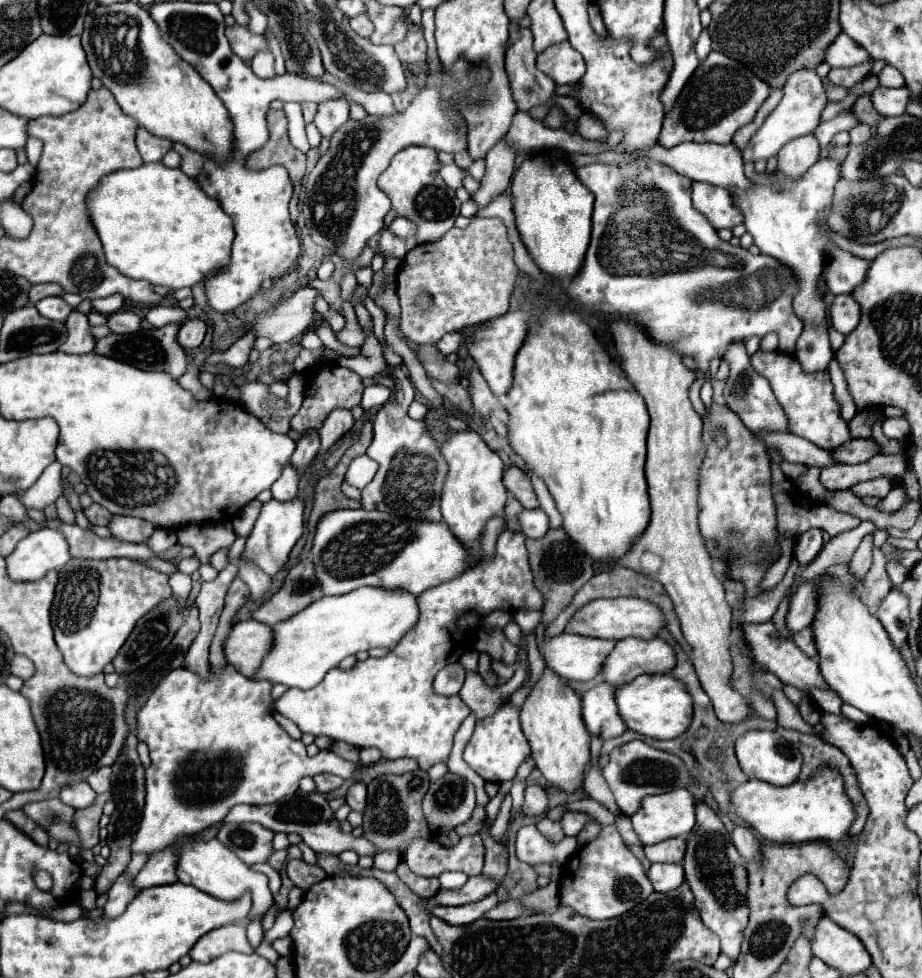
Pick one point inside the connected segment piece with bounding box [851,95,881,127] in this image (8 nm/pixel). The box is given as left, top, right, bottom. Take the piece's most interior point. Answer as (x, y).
(863, 110)

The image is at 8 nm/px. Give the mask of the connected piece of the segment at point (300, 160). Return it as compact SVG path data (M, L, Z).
M267 111L267 123L269 123L269 141L263 149L255 151L247 161L253 169L265 169L271 165L283 165L293 181L293 187L303 179L305 175L305 155L297 151L287 137L287 117L285 111Z

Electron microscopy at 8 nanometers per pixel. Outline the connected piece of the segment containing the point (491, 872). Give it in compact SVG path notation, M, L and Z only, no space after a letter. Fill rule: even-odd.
M482 829L479 834L485 847L482 874L501 884L508 869L508 850L495 842L489 831Z

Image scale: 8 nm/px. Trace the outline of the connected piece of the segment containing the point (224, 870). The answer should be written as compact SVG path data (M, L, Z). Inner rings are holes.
M189 837L179 839L179 843L183 843L179 863L177 863L177 879L181 883L193 885L199 891L209 893L211 897L225 899L225 901L237 901L237 897L241 897L241 893L251 893L253 909L249 911L249 917L245 917L247 923L263 919L265 913L273 907L273 895L267 887L267 877L263 873L257 873L251 867L247 867L223 843L219 843L217 839L211 839L211 841L199 841L199 843L193 841L193 845L191 845Z

